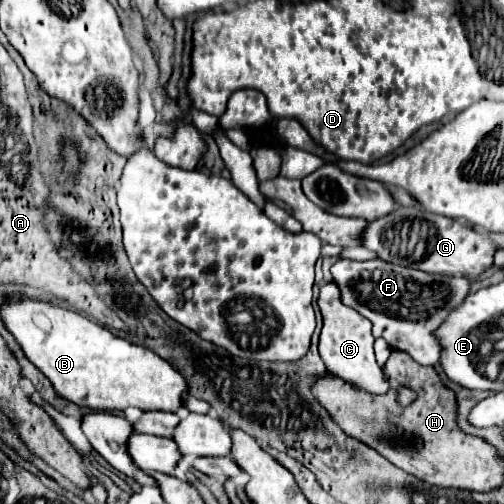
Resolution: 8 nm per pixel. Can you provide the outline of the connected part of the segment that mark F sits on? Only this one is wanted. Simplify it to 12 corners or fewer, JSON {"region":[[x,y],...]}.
{"region":[[381,259],[337,261],[341,301],[373,337],[437,365],[433,331],[465,277]]}

